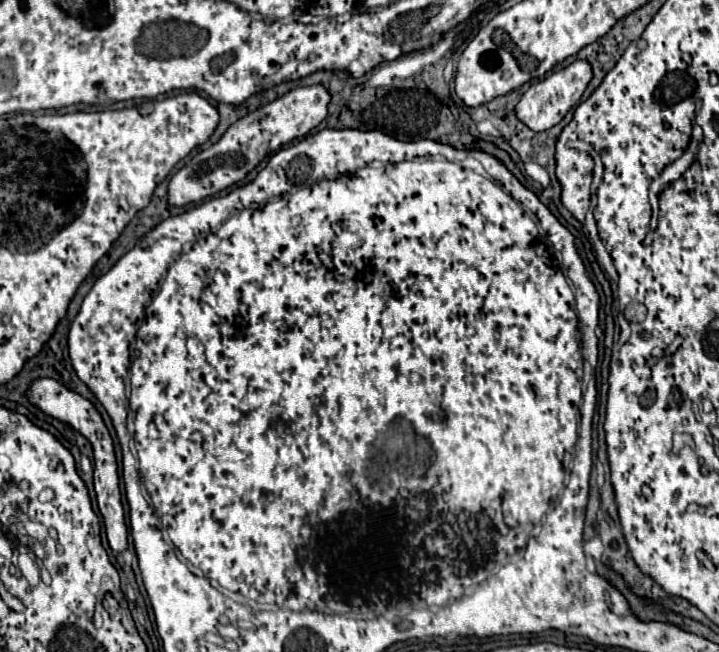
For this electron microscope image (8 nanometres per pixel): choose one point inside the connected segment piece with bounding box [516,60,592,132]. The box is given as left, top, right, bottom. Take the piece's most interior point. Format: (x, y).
(545, 103)

